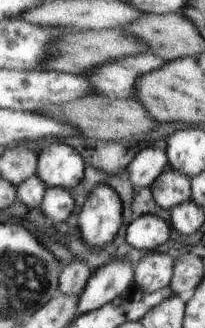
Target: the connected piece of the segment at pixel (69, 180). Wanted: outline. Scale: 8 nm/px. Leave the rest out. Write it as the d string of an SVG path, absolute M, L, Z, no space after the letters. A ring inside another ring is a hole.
M52 142L38 152L38 178L48 187L74 188L85 171L85 162L80 153L64 142Z

